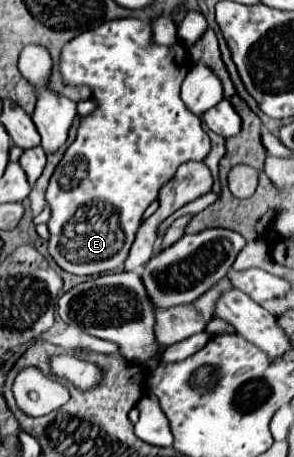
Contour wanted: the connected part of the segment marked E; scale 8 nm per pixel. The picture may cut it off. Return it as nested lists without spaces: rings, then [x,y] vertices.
[[[115,18],[79,34],[61,50],[61,72],[66,84],[87,84],[93,90],[95,112],[81,118],[75,142],[57,164],[45,200],[51,208],[49,254],[71,274],[97,276],[121,266],[135,240],[145,208],[157,200],[159,188],[169,182],[175,170],[189,160],[205,160],[211,140],[201,128],[201,118],[179,98],[181,82],[191,68],[191,56],[183,42],[153,46],[151,28],[139,18]]]

